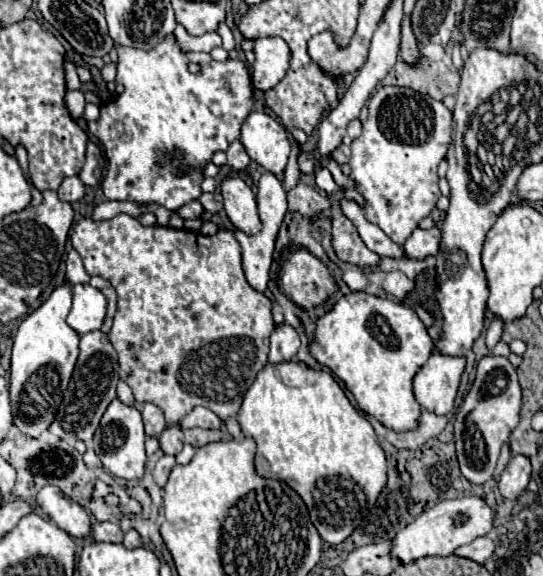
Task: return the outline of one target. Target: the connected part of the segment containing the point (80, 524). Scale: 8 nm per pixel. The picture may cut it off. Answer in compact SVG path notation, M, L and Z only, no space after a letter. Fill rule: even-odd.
M45 485L37 493L37 505L71 537L87 537L91 533L91 521L87 511L71 501L55 485Z

